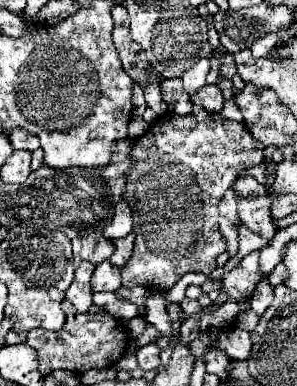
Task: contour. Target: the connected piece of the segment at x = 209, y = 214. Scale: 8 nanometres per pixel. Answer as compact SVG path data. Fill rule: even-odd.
M164 114L160 116L156 122L150 124L150 128L146 130L148 134L140 136L138 140L134 140L132 150L130 150L130 160L134 160L134 166L126 170L126 192L124 192L124 200L130 204L132 208L132 220L134 220L134 234L136 234L136 242L134 242L134 254L128 260L128 264L122 268L122 286L144 286L144 288L156 288L160 292L168 292L186 272L202 272L202 274L210 274L216 268L216 258L226 250L226 240L222 238L220 230L218 230L218 202L222 200L224 192L234 184L234 180L238 178L238 174L242 170L246 170L248 166L260 164L264 158L264 146L258 144L258 140L254 140L250 136L250 132L244 128L244 124L240 122L232 122L232 120L222 120L222 118L208 118L208 120L196 120L192 114L186 116L178 116L178 114Z

